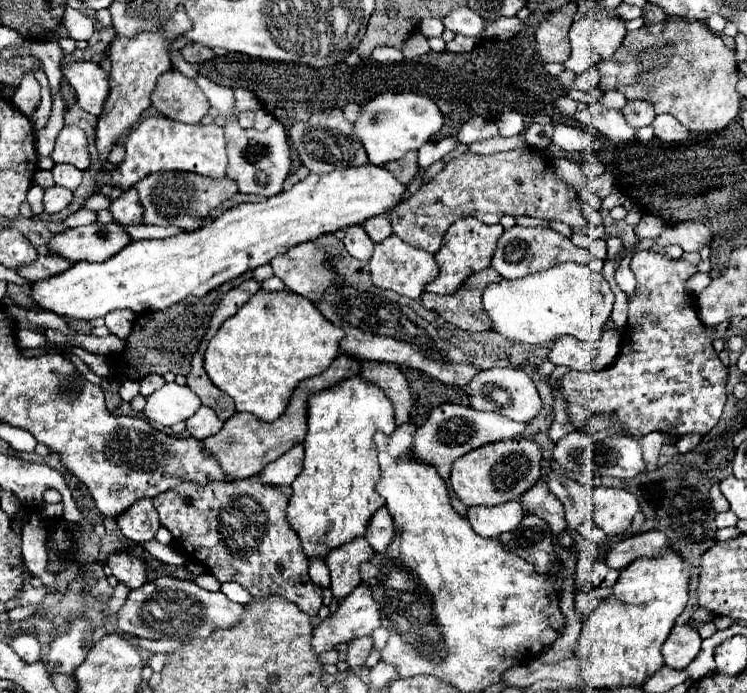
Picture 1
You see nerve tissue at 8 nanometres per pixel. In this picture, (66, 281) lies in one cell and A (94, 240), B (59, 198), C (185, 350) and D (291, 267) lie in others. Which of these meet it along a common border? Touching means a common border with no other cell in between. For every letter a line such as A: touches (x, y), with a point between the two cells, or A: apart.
A: touches (105, 259)
B: apart
C: touches (187, 298)
D: touches (291, 247)

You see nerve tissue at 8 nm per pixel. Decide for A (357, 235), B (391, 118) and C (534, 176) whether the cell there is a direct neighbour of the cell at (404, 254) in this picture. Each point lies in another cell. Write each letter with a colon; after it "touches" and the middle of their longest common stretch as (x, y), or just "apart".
A: touches (372, 251)
B: apart
C: touches (412, 245)

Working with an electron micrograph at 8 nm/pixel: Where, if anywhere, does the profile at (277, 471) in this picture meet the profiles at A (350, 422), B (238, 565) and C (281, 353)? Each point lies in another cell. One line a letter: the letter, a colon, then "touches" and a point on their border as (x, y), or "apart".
A: touches (302, 464)
B: touches (270, 483)
C: apart

